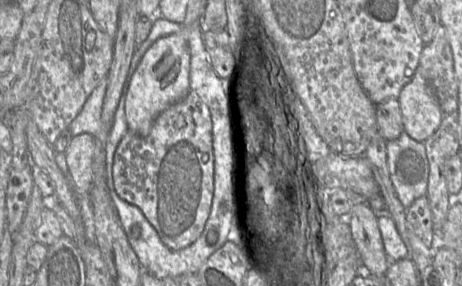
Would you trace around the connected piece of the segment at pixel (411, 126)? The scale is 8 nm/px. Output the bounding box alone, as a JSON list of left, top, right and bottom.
[397,73,442,142]

